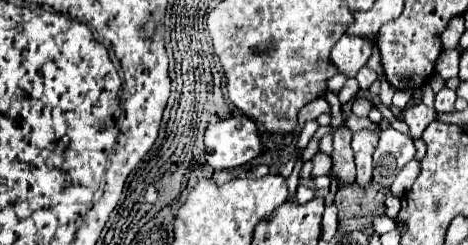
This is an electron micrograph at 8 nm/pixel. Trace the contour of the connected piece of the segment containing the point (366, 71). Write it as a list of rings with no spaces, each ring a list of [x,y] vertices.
[[[365,65],[365,67],[357,73],[357,77],[355,77],[355,79],[359,81],[359,89],[367,91],[367,89],[371,87],[371,83],[375,81],[375,77],[377,77],[377,75],[375,75],[375,71],[373,71],[373,69],[369,69],[369,67]]]

